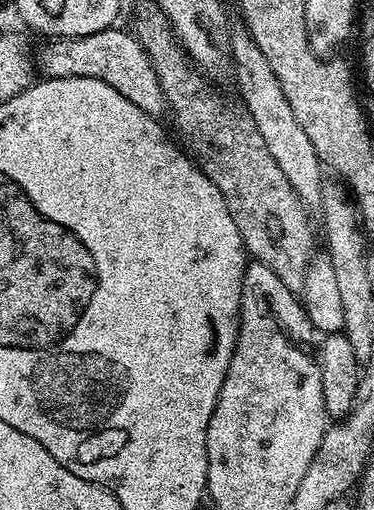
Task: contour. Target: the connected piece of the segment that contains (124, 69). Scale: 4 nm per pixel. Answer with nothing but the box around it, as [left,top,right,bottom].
[34,27,166,118]

